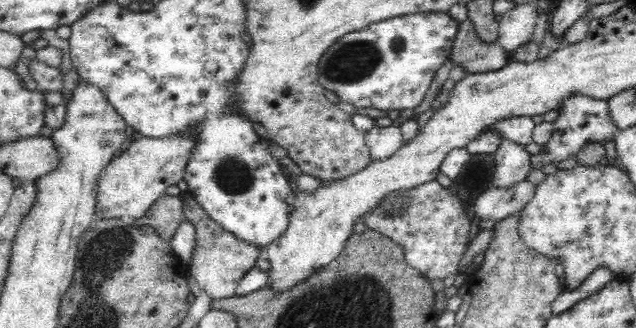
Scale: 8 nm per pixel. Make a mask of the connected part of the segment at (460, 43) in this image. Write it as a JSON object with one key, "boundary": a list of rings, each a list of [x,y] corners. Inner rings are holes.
{"boundary":[[[468,18],[459,24],[450,61],[468,75],[497,71],[507,65],[507,51],[498,41],[489,44],[477,38],[473,22]]]}

